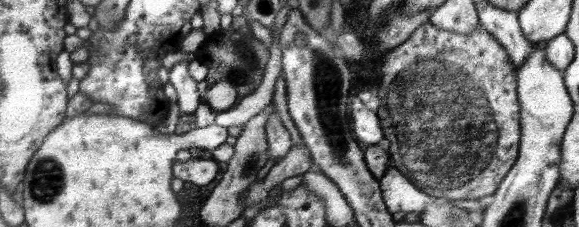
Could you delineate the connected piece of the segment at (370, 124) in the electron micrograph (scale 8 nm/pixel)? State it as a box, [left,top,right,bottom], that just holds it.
[351,95,384,146]

